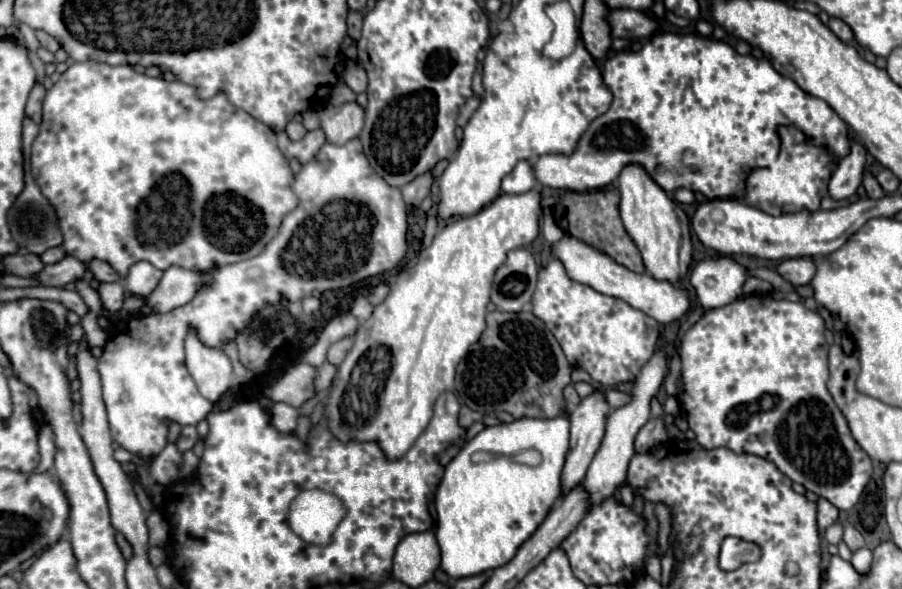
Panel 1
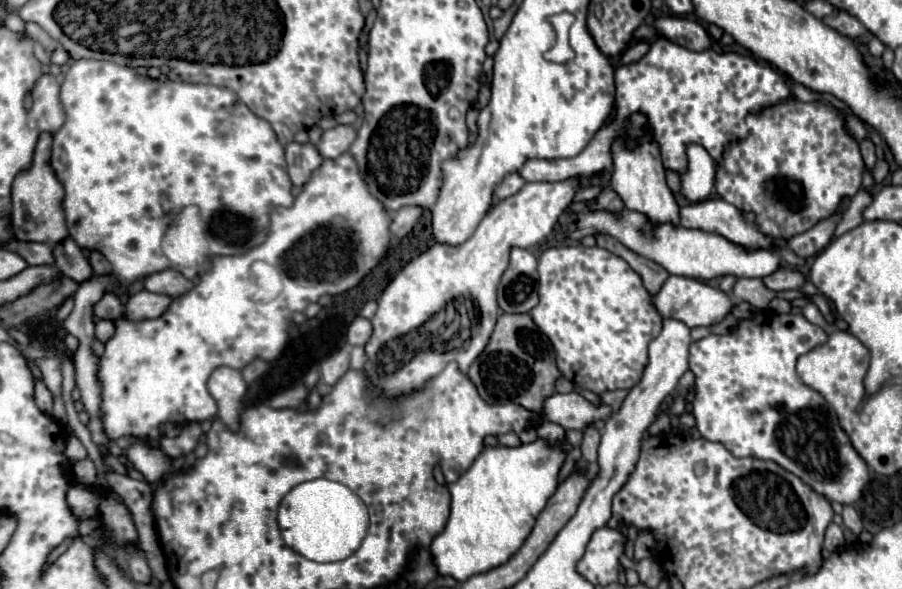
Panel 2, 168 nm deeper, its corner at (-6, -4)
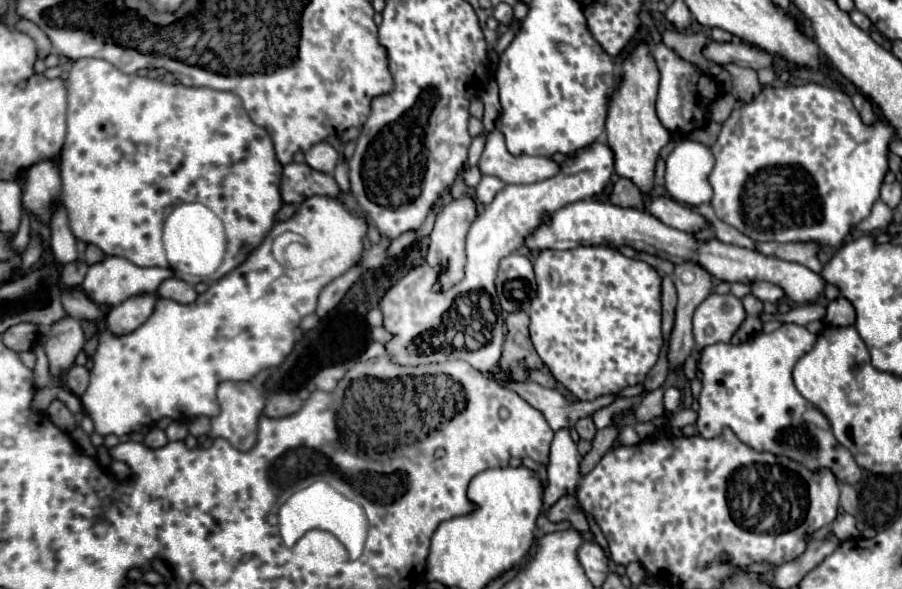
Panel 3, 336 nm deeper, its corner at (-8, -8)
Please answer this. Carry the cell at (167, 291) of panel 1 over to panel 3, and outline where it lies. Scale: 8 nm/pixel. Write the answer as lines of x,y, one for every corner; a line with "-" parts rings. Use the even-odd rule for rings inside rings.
138,294
128,298
126,302
114,306
108,316
106,316
106,326
114,334
130,334
138,326
142,326
154,310
156,304
156,294

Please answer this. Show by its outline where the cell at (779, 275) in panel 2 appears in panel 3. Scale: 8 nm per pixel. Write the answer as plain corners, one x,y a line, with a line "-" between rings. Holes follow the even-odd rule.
754,282
750,286
752,286
752,294
762,302
778,302
784,298
784,290
780,290
780,286
772,282

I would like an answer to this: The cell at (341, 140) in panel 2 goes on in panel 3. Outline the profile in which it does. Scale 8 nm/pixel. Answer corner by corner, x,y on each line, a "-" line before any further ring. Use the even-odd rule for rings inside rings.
318,142
314,144
308,152
306,152
306,164
318,172
326,172
332,174
336,164
340,160
340,154
336,152
334,146
330,146
328,142

